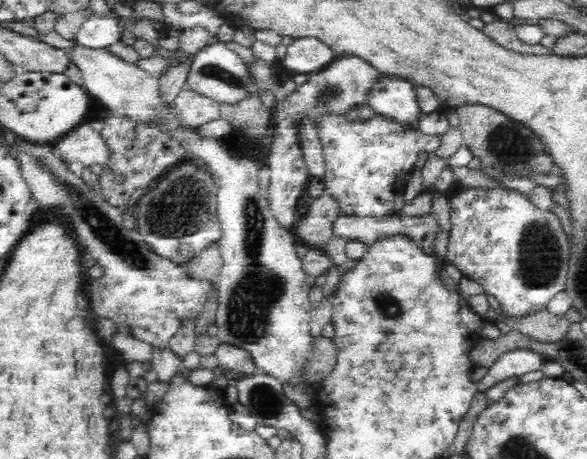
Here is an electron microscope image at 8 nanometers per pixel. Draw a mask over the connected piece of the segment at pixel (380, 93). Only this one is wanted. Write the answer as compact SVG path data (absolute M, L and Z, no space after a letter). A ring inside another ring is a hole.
M381 76L366 92L365 103L378 116L406 126L416 126L422 116L414 86L405 79Z

